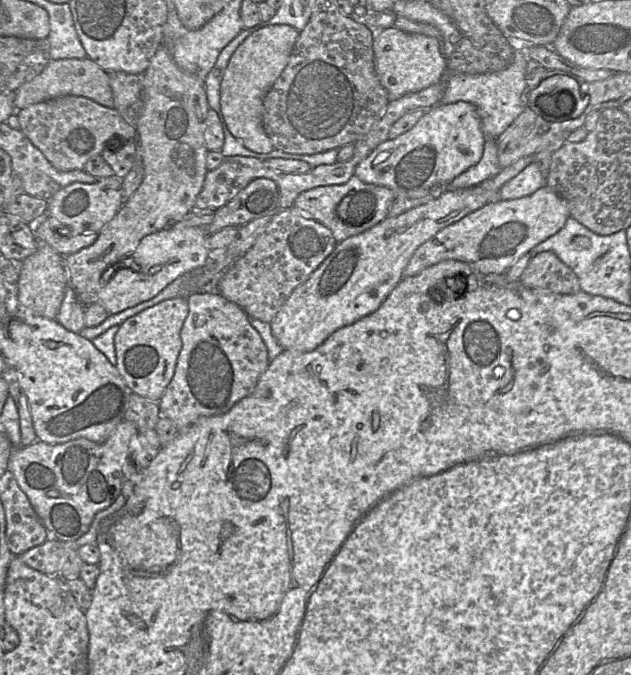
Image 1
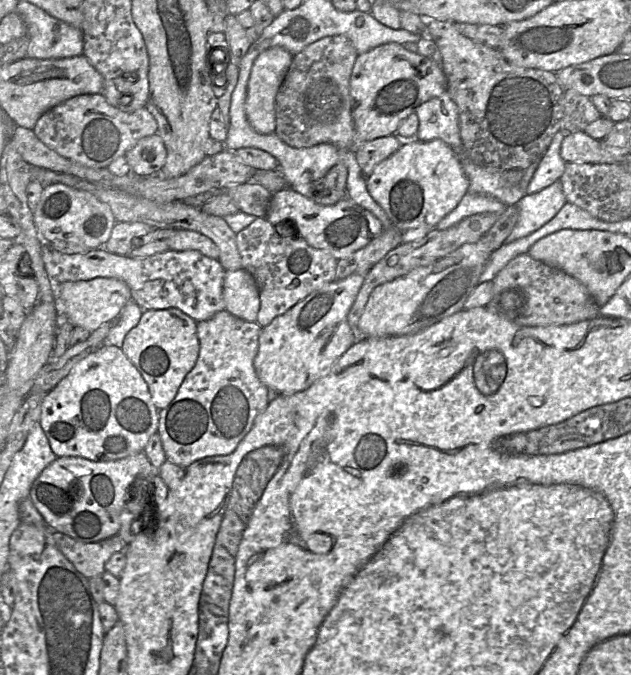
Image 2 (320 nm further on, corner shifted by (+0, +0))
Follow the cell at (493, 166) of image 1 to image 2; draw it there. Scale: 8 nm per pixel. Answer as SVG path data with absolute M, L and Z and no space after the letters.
M467 192L459 204L437 224L436 228L449 228L464 218L478 213L502 214L505 208L505 204L491 196Z

